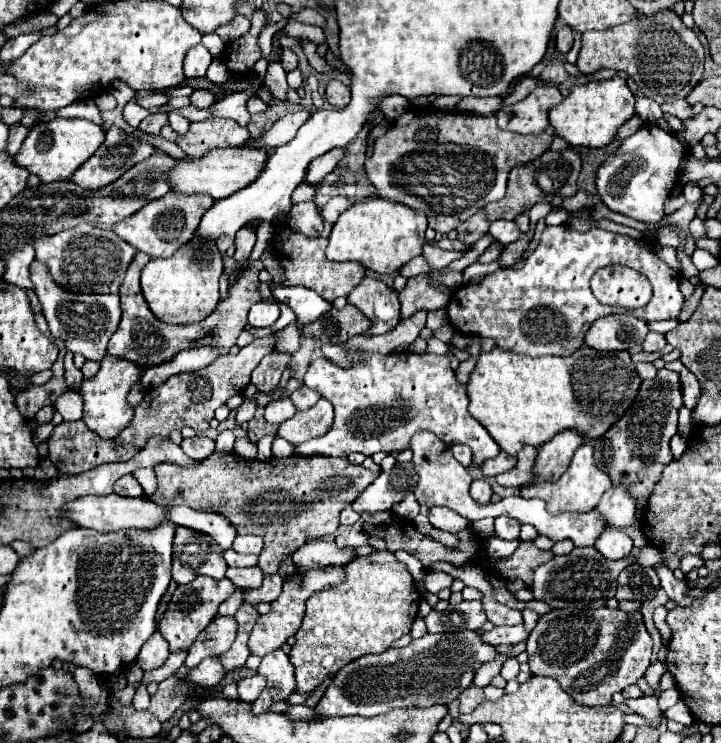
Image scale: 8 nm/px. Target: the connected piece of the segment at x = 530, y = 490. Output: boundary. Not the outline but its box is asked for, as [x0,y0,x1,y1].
[521,443,613,513]

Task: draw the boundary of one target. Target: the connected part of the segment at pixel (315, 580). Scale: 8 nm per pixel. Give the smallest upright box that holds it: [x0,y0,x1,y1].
[249,565,345,657]

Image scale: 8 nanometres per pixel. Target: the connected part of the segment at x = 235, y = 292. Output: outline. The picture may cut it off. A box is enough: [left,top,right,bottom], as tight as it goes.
[107,253,263,369]

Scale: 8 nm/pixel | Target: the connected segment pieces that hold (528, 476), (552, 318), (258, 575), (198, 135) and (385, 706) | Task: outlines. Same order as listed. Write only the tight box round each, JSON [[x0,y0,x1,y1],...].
[[497,447,539,487],[447,225,683,355],[227,567,263,589],[177,119,249,157],[309,631,497,721]]

